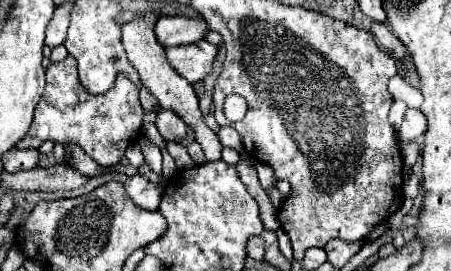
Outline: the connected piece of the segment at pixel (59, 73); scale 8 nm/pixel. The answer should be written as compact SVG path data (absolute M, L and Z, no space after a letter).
M67 56L63 62L49 64L45 76L47 86L39 104L35 106L33 124L25 138L17 142L17 148L39 148L45 140L61 144L75 142L97 164L117 164L125 156L127 144L133 144L139 138L139 130L143 128L145 110L139 102L139 88L129 78L121 76L109 92L93 96L81 86L77 78L77 66L71 56Z

